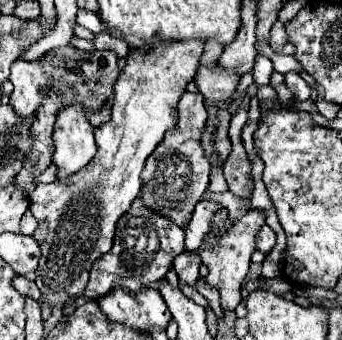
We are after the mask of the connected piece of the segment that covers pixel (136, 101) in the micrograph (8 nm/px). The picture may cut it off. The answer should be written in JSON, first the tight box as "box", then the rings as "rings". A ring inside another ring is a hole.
{"box":[30,40,202,306],"rings":[[[154,40],[154,48],[150,48],[150,52],[132,48],[126,58],[126,68],[120,72],[120,78],[114,86],[112,120],[94,130],[98,146],[96,156],[74,176],[68,176],[66,180],[56,180],[52,184],[36,186],[30,198],[30,210],[38,220],[34,240],[42,250],[40,264],[36,268],[36,286],[42,292],[42,304],[64,306],[66,298],[80,296],[88,284],[88,272],[92,264],[112,248],[116,222],[130,208],[132,200],[142,188],[140,172],[146,164],[146,158],[154,152],[156,144],[162,142],[166,130],[170,130],[178,120],[176,106],[180,96],[186,92],[186,84],[194,80],[200,68],[202,48],[202,40]]]}

